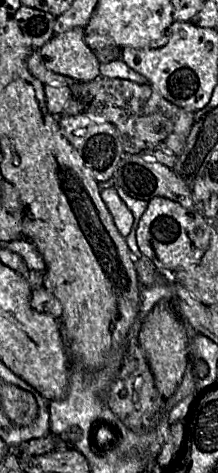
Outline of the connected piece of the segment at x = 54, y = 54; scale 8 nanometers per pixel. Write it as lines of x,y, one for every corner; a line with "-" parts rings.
84,27
54,34
38,51
44,66
54,73
74,81
100,77
100,62
85,42

